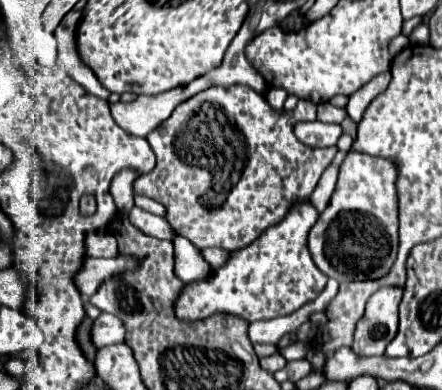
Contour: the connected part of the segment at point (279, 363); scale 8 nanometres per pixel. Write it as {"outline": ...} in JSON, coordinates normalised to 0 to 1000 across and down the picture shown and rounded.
{"outline":[[[624,903],[624,908],[606,913],[606,918],[588,918],[588,938],[597,949],[606,949],[611,959],[620,959],[620,954],[629,954],[629,949],[638,949],[647,938],[647,923]]]}

